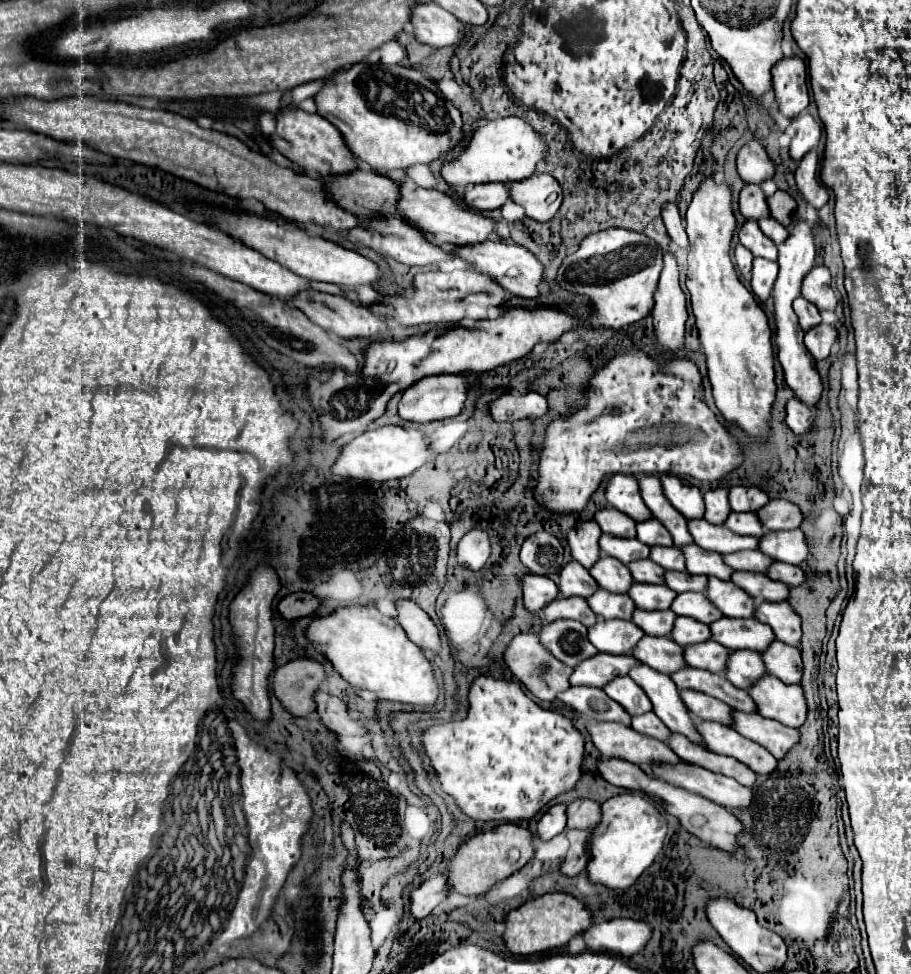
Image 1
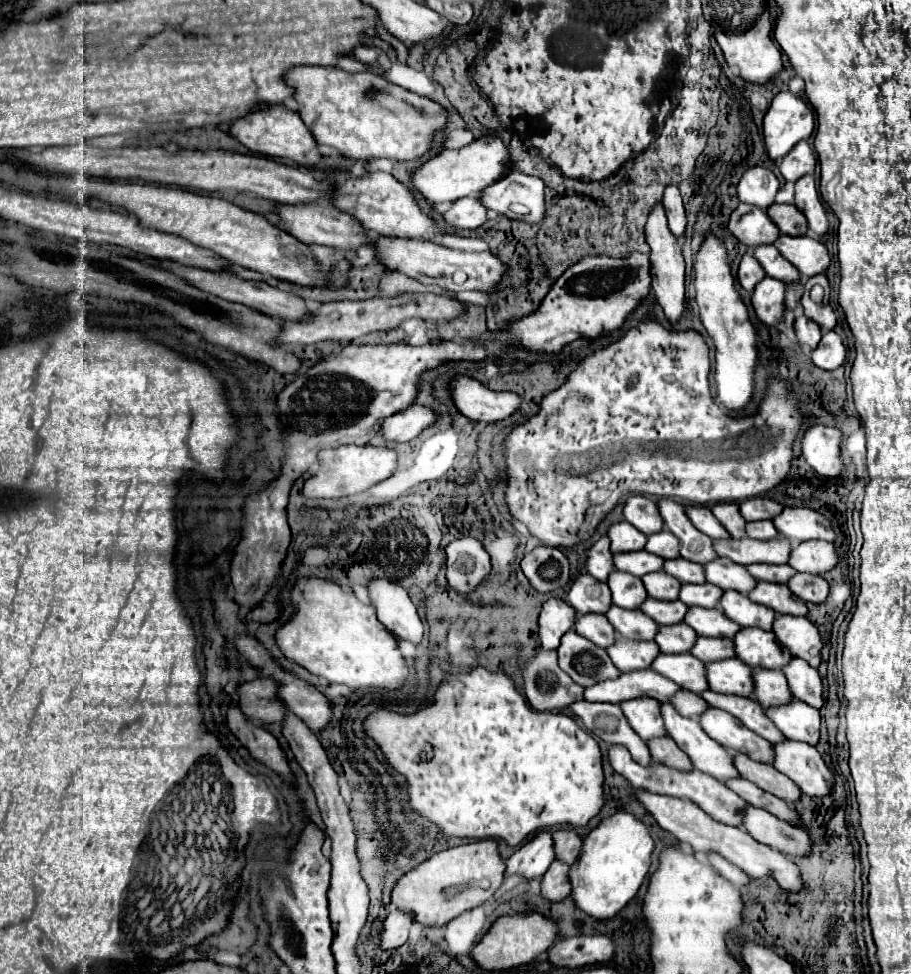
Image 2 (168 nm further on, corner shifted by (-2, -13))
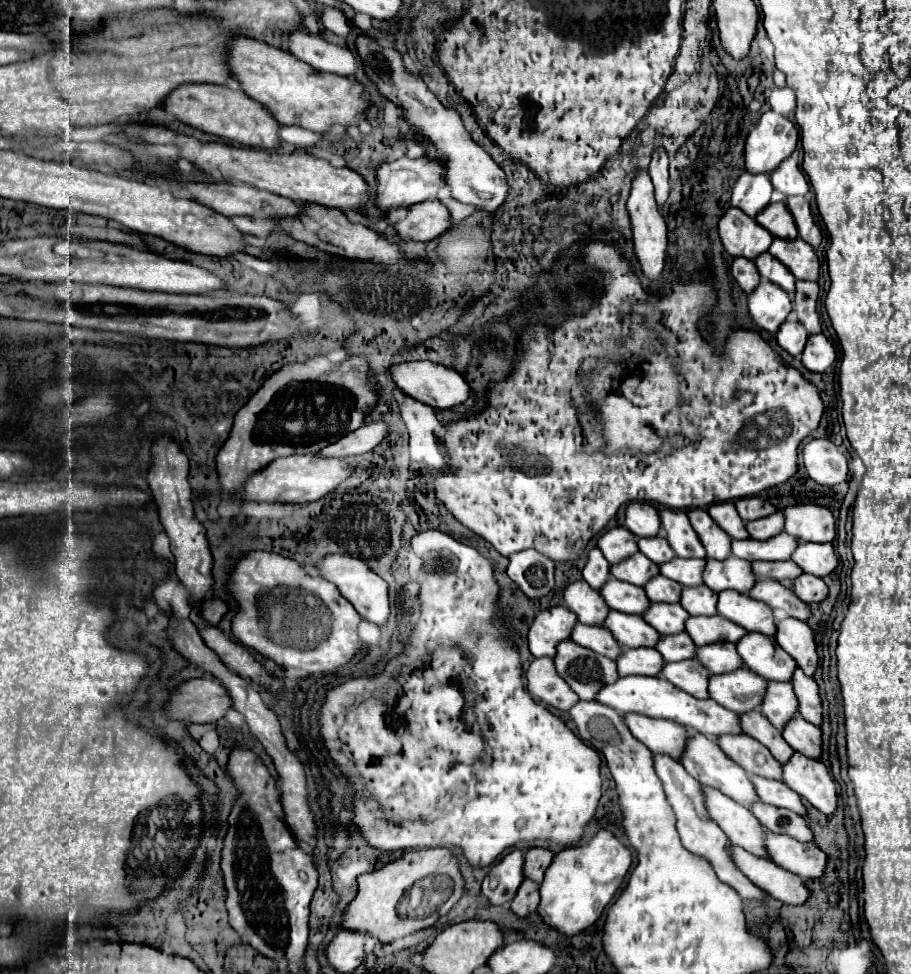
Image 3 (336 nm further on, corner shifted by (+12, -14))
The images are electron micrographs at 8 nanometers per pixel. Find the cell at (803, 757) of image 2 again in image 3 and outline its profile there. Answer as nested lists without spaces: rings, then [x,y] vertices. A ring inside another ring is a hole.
[[[796,752],[788,764],[784,764],[784,784],[788,784],[822,814],[830,816],[836,812],[836,784],[820,760],[812,760]]]

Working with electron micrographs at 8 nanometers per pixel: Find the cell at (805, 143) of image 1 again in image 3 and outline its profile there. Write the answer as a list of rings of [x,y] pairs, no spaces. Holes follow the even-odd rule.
[[[790,156],[788,160],[784,160],[772,174],[772,186],[782,192],[784,196],[806,196],[810,186],[806,176],[800,172],[798,162],[794,156]]]

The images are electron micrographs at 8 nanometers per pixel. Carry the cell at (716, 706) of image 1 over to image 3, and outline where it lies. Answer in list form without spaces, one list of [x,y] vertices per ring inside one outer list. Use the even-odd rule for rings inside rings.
[[[726,734],[720,738],[718,744],[728,758],[732,758],[736,764],[740,764],[748,774],[756,774],[762,778],[782,780],[782,764],[774,760],[770,750],[746,734]]]

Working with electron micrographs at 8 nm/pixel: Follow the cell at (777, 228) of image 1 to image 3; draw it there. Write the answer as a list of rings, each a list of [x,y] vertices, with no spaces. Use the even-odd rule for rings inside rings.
[[[774,238],[768,252],[774,258],[778,258],[782,264],[786,264],[798,280],[818,280],[818,274],[820,274],[818,256],[814,254],[814,248],[804,240]]]

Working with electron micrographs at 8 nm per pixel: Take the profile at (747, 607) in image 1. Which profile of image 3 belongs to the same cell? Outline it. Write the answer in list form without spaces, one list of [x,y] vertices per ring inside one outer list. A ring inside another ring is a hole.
[[[724,590],[718,594],[718,614],[740,624],[748,632],[762,632],[766,636],[776,634],[776,622],[772,610],[748,594],[736,590]]]

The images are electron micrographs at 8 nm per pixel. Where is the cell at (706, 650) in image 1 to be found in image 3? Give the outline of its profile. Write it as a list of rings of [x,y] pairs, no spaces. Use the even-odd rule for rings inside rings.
[[[740,668],[736,672],[710,678],[710,696],[720,706],[734,710],[738,714],[760,708],[760,700],[764,700],[766,688],[768,680],[756,676],[748,668]]]

